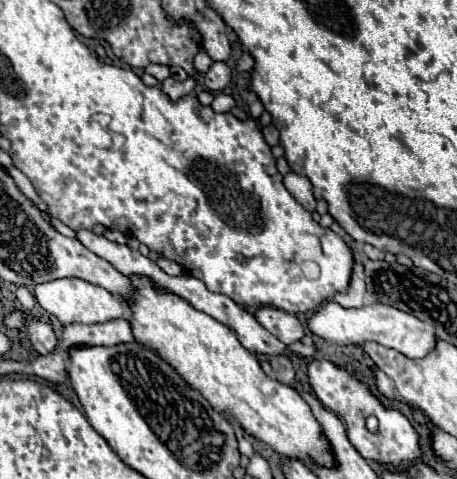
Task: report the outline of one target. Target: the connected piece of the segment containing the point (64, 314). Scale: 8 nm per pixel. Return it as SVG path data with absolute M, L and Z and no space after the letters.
M53 279L47 283L39 283L35 285L35 299L39 301L39 305L55 315L63 325L69 323L105 323L111 319L119 319L125 315L123 303L119 297L115 297L113 293L109 293L103 287L97 287L93 283L87 283L83 279Z

